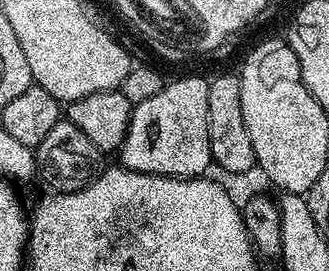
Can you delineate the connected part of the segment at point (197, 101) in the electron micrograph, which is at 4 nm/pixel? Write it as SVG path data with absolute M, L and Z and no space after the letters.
M183 76L180 80L168 79L161 91L153 94L153 98L147 99L146 102L134 105L131 110L131 121L129 122L129 130L125 134L123 144L117 153L118 163L122 167L133 170L134 172L144 172L145 174L153 174L154 176L179 176L183 180L199 178L204 175L203 172L208 167L212 167L211 151L209 150L209 80L203 76Z

